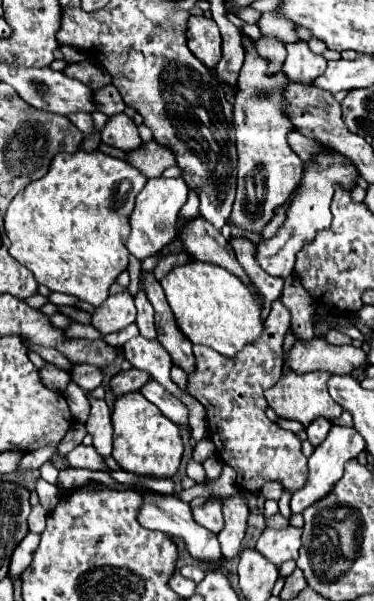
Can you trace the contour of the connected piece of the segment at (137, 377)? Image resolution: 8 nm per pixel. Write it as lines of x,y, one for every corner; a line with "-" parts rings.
130,368
130,370
120,372
120,374
116,374
116,376
110,378
110,390
114,392
114,396
122,396
122,394
140,390
148,380
150,380
148,372

